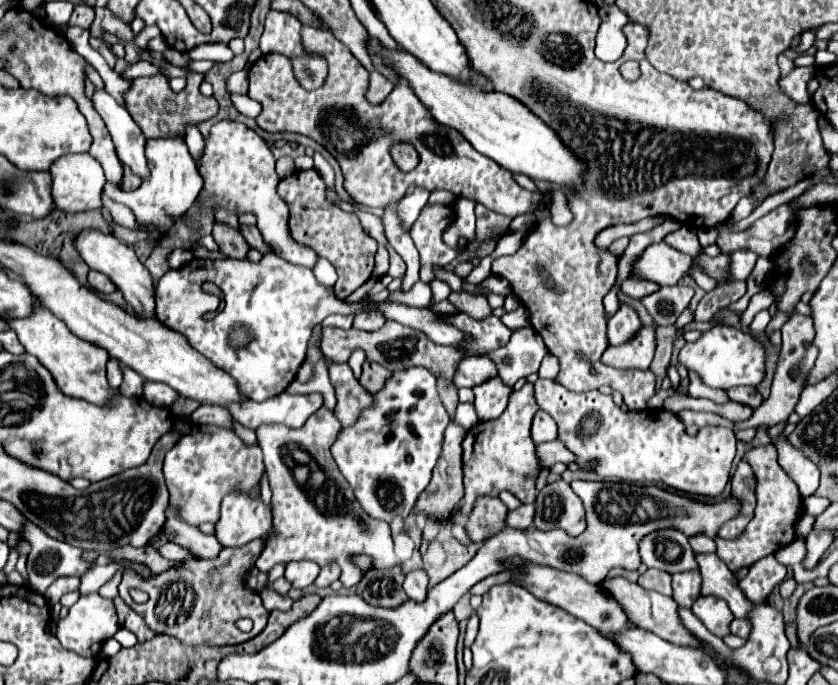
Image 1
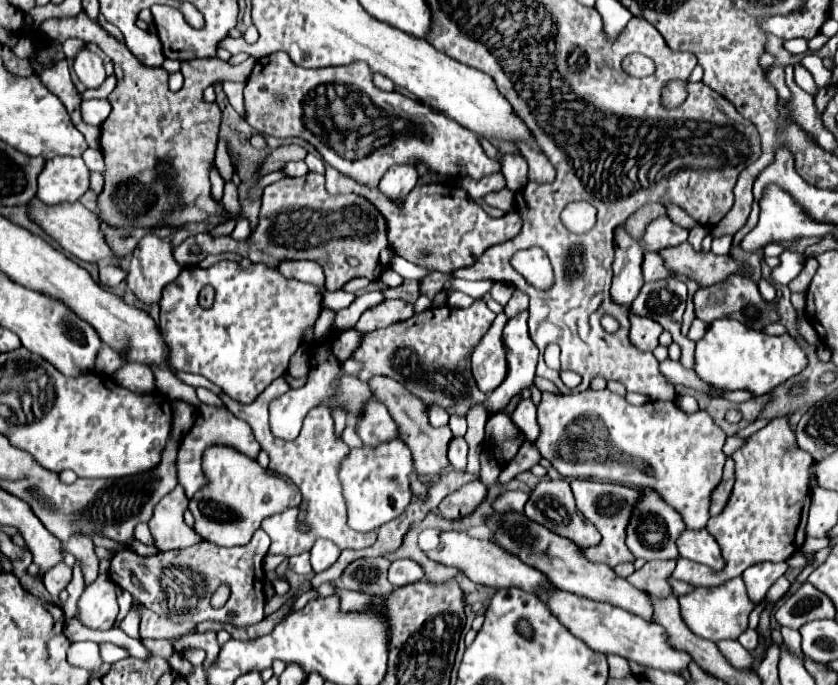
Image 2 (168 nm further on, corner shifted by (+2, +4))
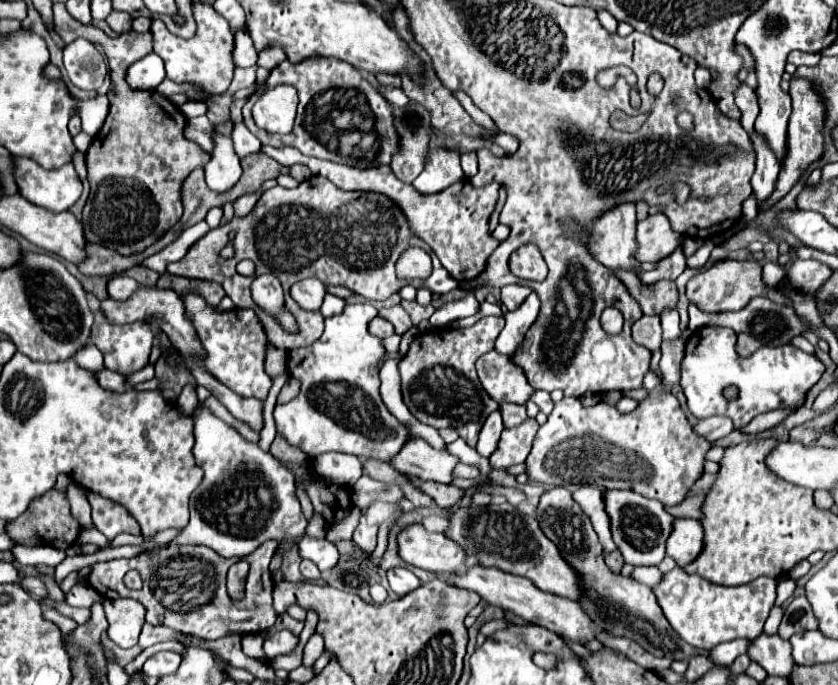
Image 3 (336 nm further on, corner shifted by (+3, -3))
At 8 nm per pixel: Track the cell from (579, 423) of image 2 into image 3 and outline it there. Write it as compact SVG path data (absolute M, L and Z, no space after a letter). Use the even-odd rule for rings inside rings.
M660 387L650 391L646 401L640 401L638 407L630 413L620 413L614 405L606 401L596 403L594 407L584 407L574 397L564 397L554 405L554 411L548 415L548 421L540 425L532 451L526 459L528 477L548 485L568 485L568 483L588 483L600 489L632 489L644 497L660 501L664 507L674 507L686 499L690 487L704 473L706 453L712 443L702 439L690 425L688 417L680 409L678 399L672 393L662 393Z

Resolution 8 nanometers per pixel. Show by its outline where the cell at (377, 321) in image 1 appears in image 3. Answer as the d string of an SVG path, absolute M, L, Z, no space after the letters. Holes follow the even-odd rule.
M374 317L374 319L370 321L370 333L372 333L374 337L384 339L384 337L394 335L394 325L392 325L388 319L384 319L384 317Z

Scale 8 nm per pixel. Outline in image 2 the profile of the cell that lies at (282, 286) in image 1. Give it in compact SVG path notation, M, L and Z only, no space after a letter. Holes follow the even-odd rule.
M219 262L207 270L201 268L191 268L191 270L181 270L181 274L177 276L177 280L173 280L171 284L167 284L167 288L163 290L163 300L159 304L161 308L161 322L159 322L159 330L163 336L163 342L167 346L167 364L171 370L181 370L181 372L191 372L191 374L201 374L205 378L209 378L213 384L217 384L223 392L227 392L233 400L243 402L243 404L251 404L275 378L283 376L287 370L287 364L291 360L291 356L297 352L297 348L301 346L301 336L307 330L307 326L315 324L315 318L319 318L321 312L321 292L317 288L311 288L311 284L303 284L297 280L287 280L281 276L279 270L267 268L263 264L249 264L245 270L237 264L237 262ZM211 284L215 288L215 304L211 308L201 308L199 306L199 292L203 286Z

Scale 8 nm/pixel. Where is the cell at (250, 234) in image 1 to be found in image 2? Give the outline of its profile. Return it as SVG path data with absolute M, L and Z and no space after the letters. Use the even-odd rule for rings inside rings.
M233 180L225 182L225 194L223 194L223 206L233 214L233 218L239 218L239 196L237 196L237 186L233 184Z

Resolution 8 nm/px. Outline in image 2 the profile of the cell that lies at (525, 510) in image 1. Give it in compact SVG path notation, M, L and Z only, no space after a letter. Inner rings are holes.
M519 490L503 492L493 500L493 510L495 512L507 512L507 510L523 512L523 506L527 500L529 500L529 494L525 494L525 492L519 492Z

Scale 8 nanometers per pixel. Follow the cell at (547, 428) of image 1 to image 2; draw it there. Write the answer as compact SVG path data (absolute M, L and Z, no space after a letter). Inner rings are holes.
M521 398L511 414L511 420L515 426L519 426L523 430L523 434L533 442L535 436L539 436L539 426L537 426L537 418L535 418L535 404L531 400Z

